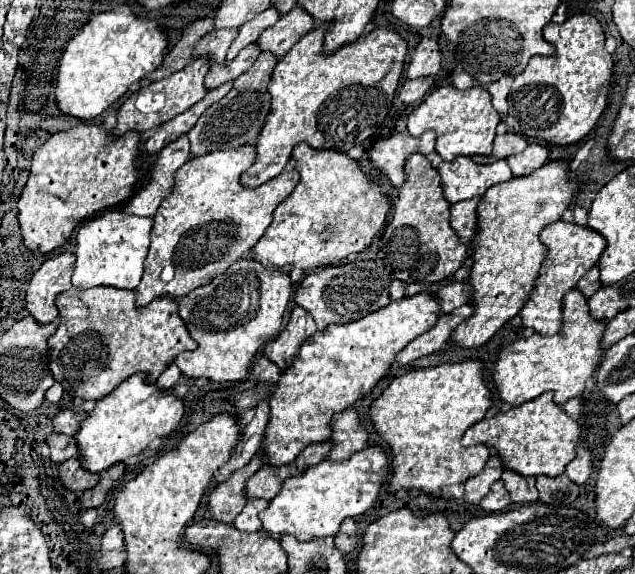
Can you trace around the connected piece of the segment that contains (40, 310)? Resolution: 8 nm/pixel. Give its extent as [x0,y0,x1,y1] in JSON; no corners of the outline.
[25,252,75,324]

